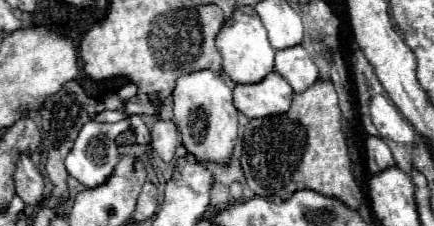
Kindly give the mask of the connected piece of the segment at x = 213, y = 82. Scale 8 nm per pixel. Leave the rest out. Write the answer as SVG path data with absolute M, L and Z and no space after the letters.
M193 71L177 79L173 89L173 113L181 141L199 161L227 163L237 139L237 109L231 99L231 85L213 71Z

